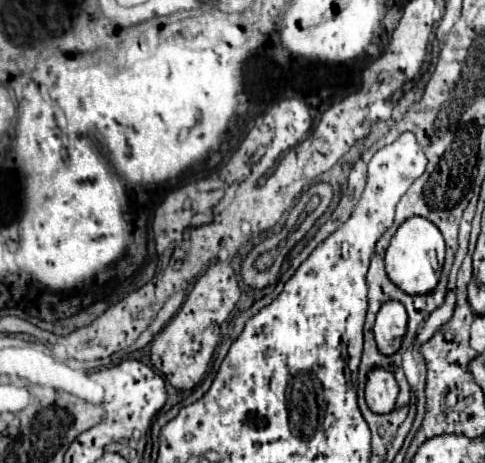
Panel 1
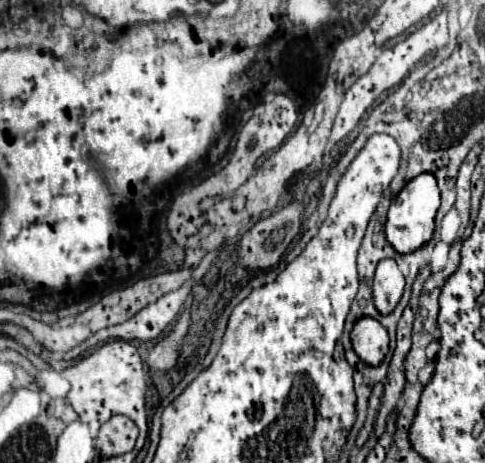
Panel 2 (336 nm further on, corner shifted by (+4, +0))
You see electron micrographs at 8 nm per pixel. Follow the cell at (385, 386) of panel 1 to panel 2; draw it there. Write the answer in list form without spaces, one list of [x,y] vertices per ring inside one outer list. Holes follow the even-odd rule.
[[[370,317],[358,319],[350,335],[354,351],[362,359],[362,363],[378,367],[388,355],[388,333],[376,319]]]

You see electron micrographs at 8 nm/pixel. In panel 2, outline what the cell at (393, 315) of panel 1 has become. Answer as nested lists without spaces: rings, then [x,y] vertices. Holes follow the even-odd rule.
[[[384,259],[378,263],[376,275],[374,275],[374,305],[380,311],[380,315],[390,315],[404,291],[404,275],[400,273],[394,259]]]

